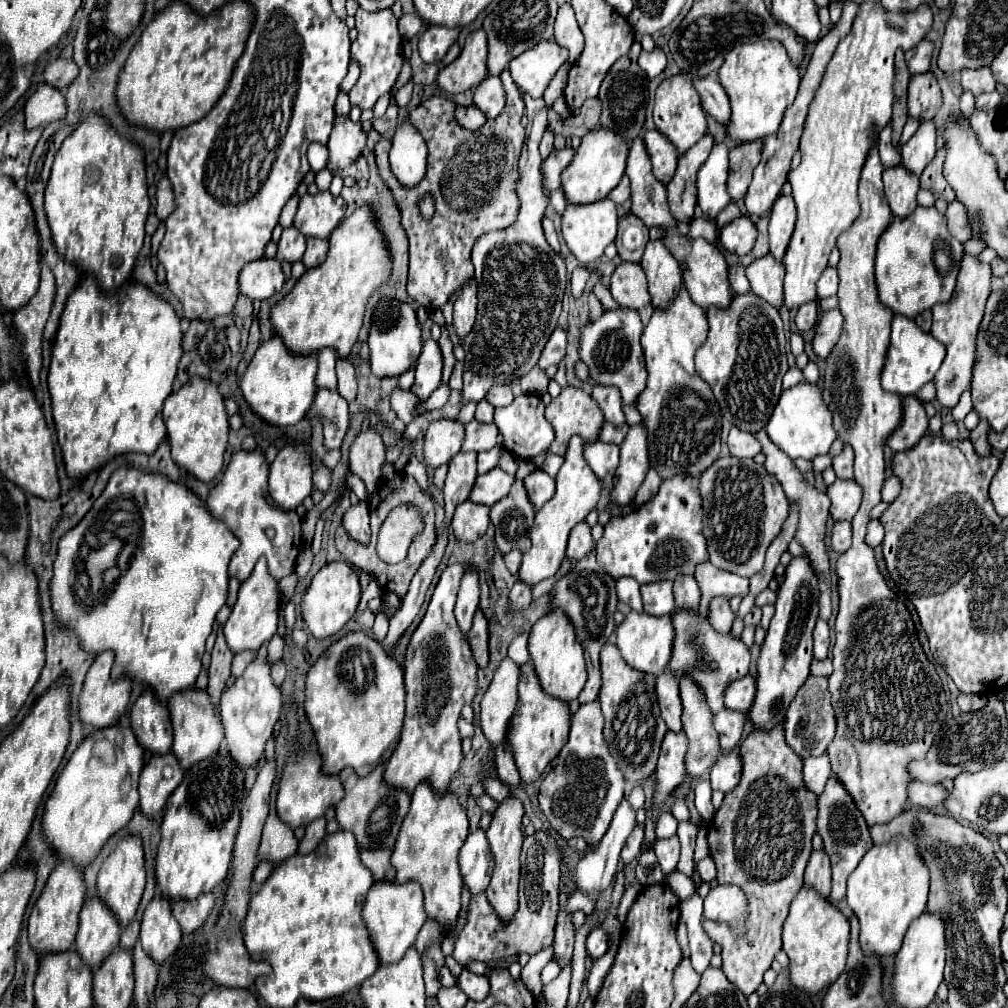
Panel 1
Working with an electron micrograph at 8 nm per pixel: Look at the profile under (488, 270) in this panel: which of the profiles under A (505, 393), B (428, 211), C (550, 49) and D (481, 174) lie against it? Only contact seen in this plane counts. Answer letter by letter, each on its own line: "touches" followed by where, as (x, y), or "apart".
A: touches (493, 386)
B: apart
C: touches (530, 95)
D: touches (515, 199)

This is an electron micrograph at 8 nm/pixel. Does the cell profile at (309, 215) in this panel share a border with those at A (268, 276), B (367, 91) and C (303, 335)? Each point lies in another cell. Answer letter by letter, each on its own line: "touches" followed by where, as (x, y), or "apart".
A: apart
B: apart
C: touches (334, 229)

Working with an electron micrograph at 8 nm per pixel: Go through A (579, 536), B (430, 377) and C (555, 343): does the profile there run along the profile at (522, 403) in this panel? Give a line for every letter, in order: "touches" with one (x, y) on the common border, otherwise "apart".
A: apart
B: apart
C: apart

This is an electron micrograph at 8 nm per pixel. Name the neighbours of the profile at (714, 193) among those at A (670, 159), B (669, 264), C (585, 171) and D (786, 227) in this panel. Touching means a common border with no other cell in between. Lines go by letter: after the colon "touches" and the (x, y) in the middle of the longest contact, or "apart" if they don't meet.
A: apart
B: apart
C: apart
D: apart

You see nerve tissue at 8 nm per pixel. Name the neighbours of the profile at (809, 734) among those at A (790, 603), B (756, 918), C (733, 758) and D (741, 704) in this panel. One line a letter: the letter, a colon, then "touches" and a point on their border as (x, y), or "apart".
A: touches (794, 697)
B: touches (789, 744)
C: apart
D: apart

